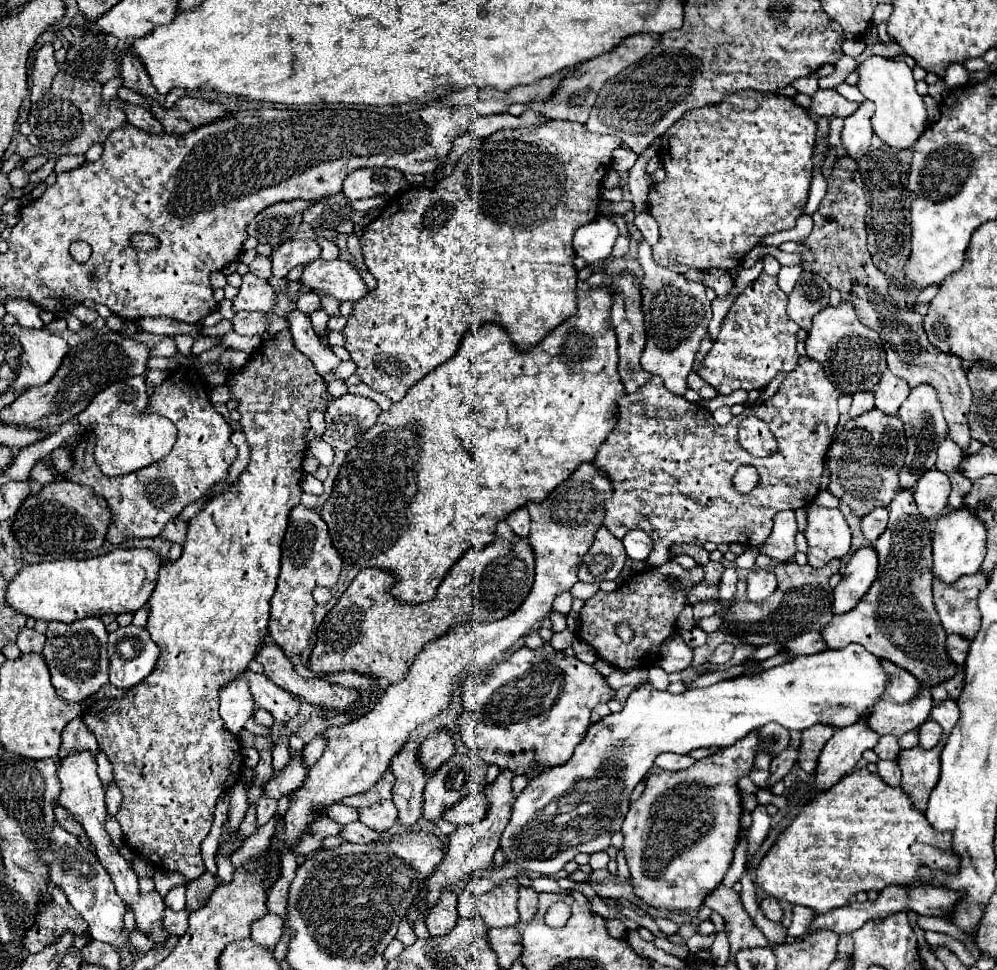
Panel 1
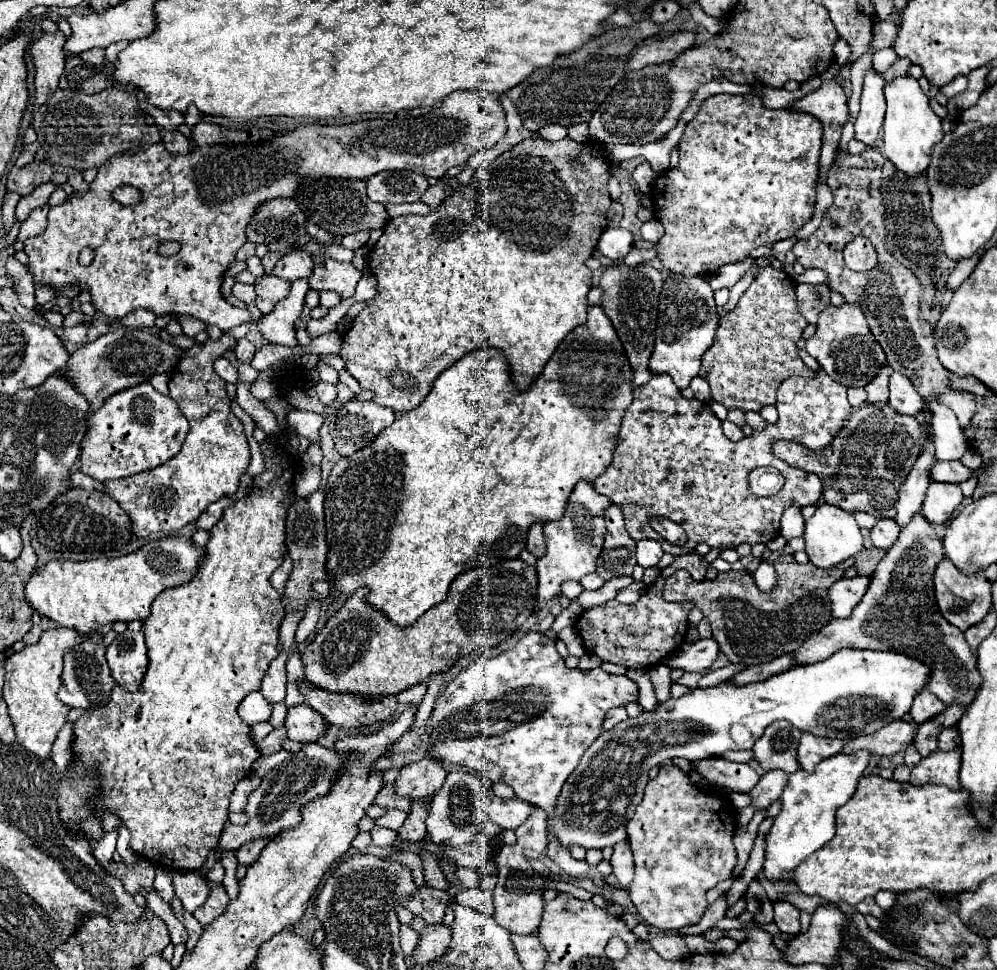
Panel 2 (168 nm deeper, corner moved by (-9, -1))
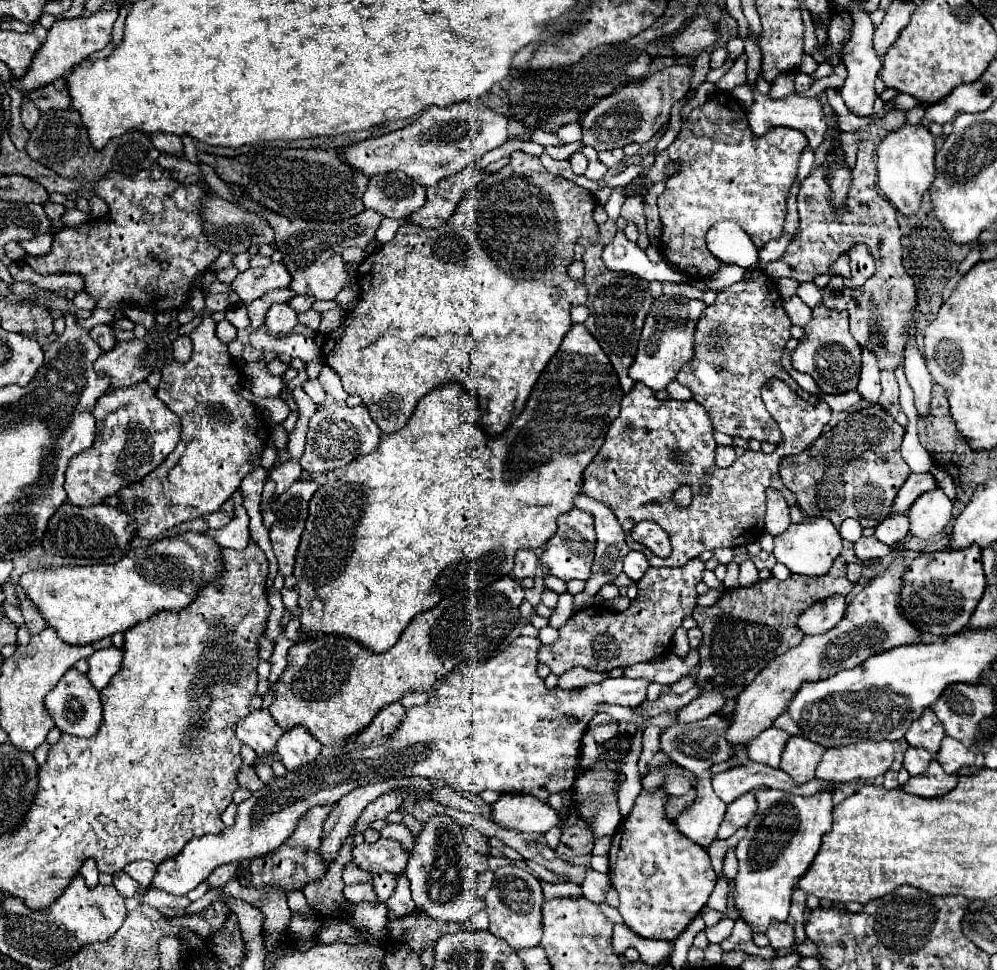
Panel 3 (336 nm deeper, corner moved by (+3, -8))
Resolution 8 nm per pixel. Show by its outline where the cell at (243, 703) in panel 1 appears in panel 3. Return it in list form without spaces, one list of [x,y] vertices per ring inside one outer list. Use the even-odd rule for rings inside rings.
[[[252,710],[236,724],[236,736],[242,744],[254,748],[258,756],[264,756],[276,748],[276,742],[284,730],[276,726],[268,710]]]

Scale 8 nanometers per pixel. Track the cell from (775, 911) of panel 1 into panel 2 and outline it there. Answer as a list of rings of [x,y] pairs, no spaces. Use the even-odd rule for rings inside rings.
[[[786,901],[774,903],[774,923],[782,933],[798,935],[800,933],[800,913]]]

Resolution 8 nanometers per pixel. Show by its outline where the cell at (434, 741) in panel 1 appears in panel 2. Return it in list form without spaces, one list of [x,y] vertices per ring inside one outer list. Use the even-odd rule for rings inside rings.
[[[422,759],[418,763],[412,763],[400,771],[400,775],[394,781],[396,795],[408,797],[412,801],[432,797],[446,781],[446,771],[442,763],[436,763],[434,759]]]

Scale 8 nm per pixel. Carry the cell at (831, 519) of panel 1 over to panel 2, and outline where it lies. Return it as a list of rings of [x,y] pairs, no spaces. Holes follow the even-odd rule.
[[[826,503],[820,505],[810,519],[806,519],[802,537],[806,543],[806,555],[808,555],[810,563],[814,563],[816,567],[822,567],[822,569],[834,567],[836,563],[846,561],[848,557],[854,557],[862,549],[862,533],[860,533],[856,519],[850,513],[842,511],[840,507],[832,507]]]

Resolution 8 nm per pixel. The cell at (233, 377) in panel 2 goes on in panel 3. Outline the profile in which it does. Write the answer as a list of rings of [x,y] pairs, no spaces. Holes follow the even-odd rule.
[[[264,361],[247,363],[244,369],[252,369],[252,394],[260,398],[274,398],[282,390],[282,378],[270,376]]]

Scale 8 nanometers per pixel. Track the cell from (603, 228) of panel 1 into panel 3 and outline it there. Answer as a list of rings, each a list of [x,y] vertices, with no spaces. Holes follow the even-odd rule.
[[[616,234],[610,244],[604,246],[602,260],[608,270],[616,272],[634,272],[644,280],[660,280],[660,282],[684,282],[688,276],[680,274],[676,268],[668,266],[668,262],[650,262],[644,250],[630,242],[624,234]]]

